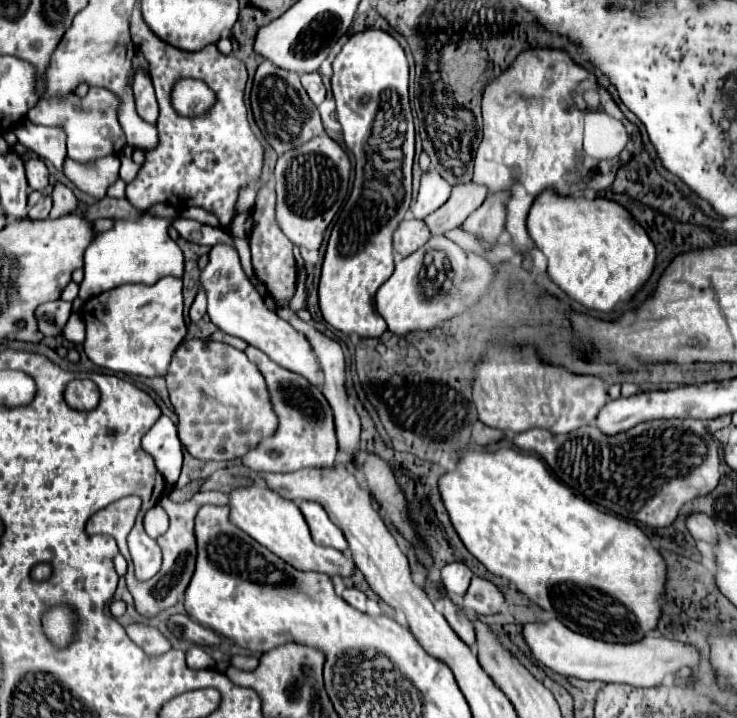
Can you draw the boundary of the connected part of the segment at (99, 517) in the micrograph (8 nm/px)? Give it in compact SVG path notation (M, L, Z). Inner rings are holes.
M124 497L120 501L114 501L114 505L108 505L106 509L102 509L100 513L96 513L87 521L86 533L90 536L106 533L106 535L114 537L120 553L126 559L130 559L128 547L126 547L126 537L134 525L134 519L140 512L141 504L141 499L134 497Z

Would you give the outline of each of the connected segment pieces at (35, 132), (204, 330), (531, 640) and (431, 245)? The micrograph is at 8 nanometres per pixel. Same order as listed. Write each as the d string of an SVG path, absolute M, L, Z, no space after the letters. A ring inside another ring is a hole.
M28 119L23 120L14 129L18 141L38 153L42 159L48 159L60 173L64 171L64 161L68 159L66 155L66 135L58 131L56 127L34 125Z
M164 277L154 285L126 283L88 299L80 315L86 323L86 355L92 363L110 371L150 379L166 377L172 353L182 339L208 337L218 329L206 314L200 321L191 322L186 334L182 315L182 279L178 277Z
M550 619L542 625L526 623L522 627L522 637L538 665L548 667L564 677L576 677L586 681L652 687L660 685L666 675L676 675L678 671L694 667L698 663L696 649L684 643L674 643L664 637L644 637L636 643L606 643L588 635L580 635L568 629L558 619Z
M432 237L426 247L418 249L416 253L396 263L392 277L376 293L376 309L384 317L388 329L394 333L406 333L412 329L430 329L436 327L442 319L456 315L460 309L464 309L464 305L474 301L474 297L484 293L484 289L492 279L492 273L494 271L490 263L486 263L480 255L460 249L446 237ZM434 279L442 281L442 283L436 281L436 285L444 285L448 281L450 289L446 291L442 287L438 287L436 291L430 289Z

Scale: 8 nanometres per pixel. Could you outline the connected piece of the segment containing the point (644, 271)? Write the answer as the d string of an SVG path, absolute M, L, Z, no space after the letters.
M546 191L530 209L528 231L548 259L548 275L552 281L582 307L606 315L614 307L632 301L656 265L656 247L646 231L622 205L608 199L562 199Z

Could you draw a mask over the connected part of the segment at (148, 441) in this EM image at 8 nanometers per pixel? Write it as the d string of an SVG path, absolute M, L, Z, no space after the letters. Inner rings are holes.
M162 415L142 437L142 449L154 459L156 469L170 483L178 481L182 469L182 443L170 417Z

